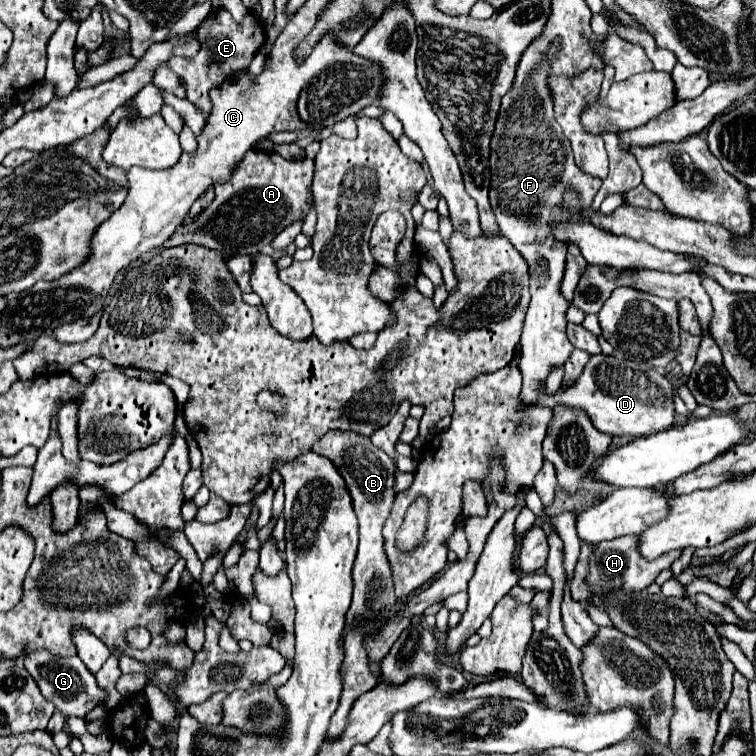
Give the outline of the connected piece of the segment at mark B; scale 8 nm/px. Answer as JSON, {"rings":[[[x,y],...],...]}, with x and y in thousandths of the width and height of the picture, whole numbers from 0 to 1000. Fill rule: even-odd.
{"rings":[[[437,569],[431,571],[415,590],[415,598],[426,598],[426,603],[437,603],[442,614],[447,614],[447,622],[452,624],[452,632],[458,635],[458,643],[463,646],[468,677],[476,690],[476,722],[474,735],[468,743],[466,765],[468,765],[468,791],[463,799],[463,807],[458,810],[458,831],[452,836],[450,849],[455,849],[455,841],[460,833],[471,831],[471,815],[479,815],[481,823],[495,820],[505,807],[516,807],[524,799],[521,786],[521,770],[519,770],[519,751],[508,730],[508,709],[505,698],[508,690],[516,683],[519,667],[521,667],[521,640],[524,640],[524,611],[505,598],[503,593],[495,593],[489,582],[479,574],[471,574],[466,569]]]}

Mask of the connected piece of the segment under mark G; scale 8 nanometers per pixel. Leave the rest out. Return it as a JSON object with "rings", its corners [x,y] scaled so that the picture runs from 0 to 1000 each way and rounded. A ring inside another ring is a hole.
{"rings":[[[45,862],[45,868],[34,868],[32,878],[34,878],[34,886],[40,889],[40,894],[48,899],[56,921],[71,931],[74,942],[85,944],[87,950],[93,950],[93,947],[108,950],[127,931],[138,929],[138,915],[130,910],[124,892],[119,892],[119,886],[108,878],[108,873],[103,868],[79,873],[74,868],[66,868],[63,862]]]}

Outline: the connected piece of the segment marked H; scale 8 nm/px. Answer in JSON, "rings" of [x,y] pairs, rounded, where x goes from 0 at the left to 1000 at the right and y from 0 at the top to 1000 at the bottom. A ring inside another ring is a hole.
{"rings":[[[820,709],[815,714],[796,717],[796,720],[788,722],[786,735],[780,738],[780,759],[778,759],[775,770],[778,770],[780,780],[783,780],[783,786],[804,783],[804,780],[812,780],[812,778],[847,783],[849,778],[860,775],[876,754],[886,751],[886,746],[892,741],[897,741],[899,733],[902,733],[902,728],[881,730],[881,733],[876,733],[868,741],[854,741],[847,733],[847,714],[844,714],[844,709]]]}

